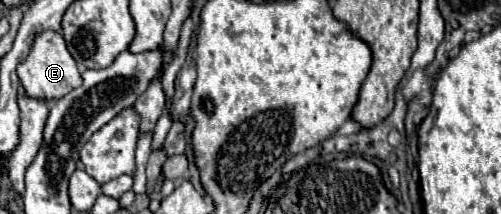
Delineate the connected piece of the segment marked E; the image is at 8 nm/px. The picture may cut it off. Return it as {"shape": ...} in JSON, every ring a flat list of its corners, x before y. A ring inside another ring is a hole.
{"shape":[[44,31,34,39,30,55,26,57,24,63,18,65,18,77,20,77,22,87,26,89,28,97,40,97,46,103,56,101,56,99,64,97,66,93,70,93,72,89,82,85,78,65,76,65,74,57,68,53,62,35,56,31]]}

